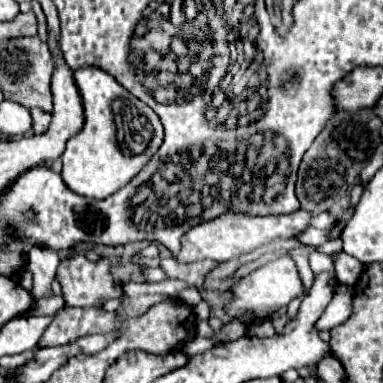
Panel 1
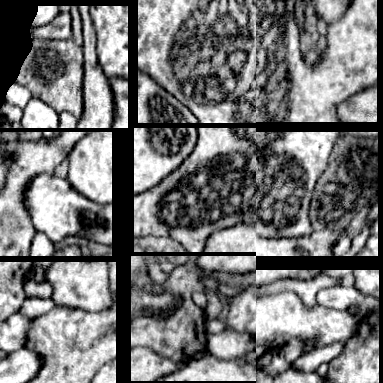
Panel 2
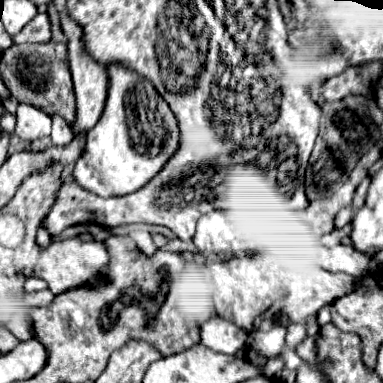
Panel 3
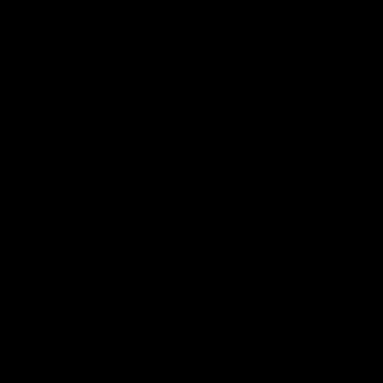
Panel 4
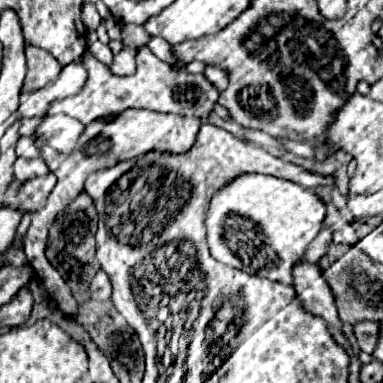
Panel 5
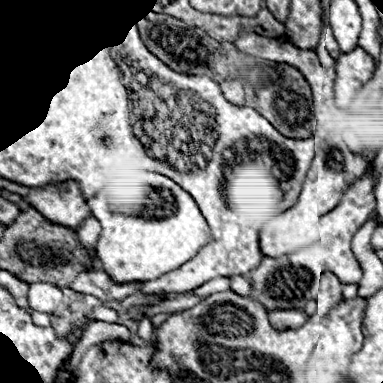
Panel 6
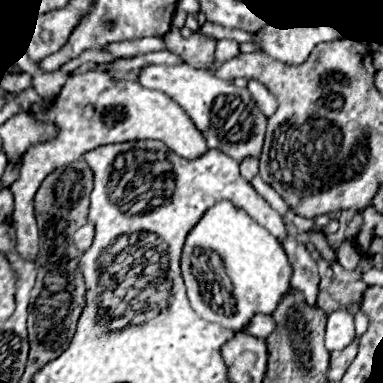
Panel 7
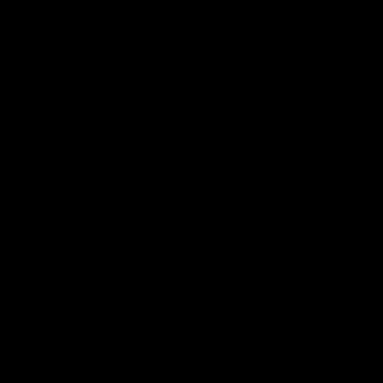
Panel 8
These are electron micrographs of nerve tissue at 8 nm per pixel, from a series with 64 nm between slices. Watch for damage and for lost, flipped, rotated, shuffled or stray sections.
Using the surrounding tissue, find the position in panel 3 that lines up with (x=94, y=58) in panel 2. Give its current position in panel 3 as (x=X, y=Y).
(x=76, y=48)

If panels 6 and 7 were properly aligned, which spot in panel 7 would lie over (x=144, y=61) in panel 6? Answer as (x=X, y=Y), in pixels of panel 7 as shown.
(x=81, y=335)

